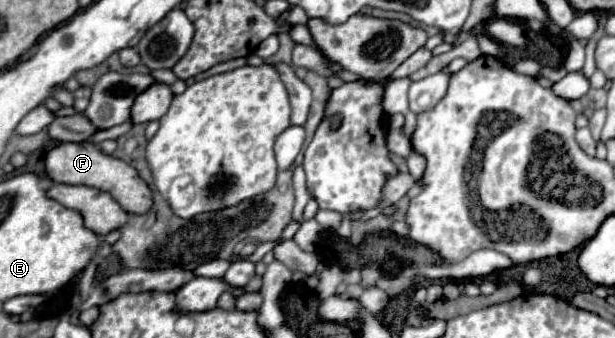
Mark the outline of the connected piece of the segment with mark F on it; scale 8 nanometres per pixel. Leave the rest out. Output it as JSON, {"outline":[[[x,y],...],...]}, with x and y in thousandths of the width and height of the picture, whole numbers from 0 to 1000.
{"outline":[[[146,417],[137,423],[98,423],[75,459],[75,512],[91,541],[114,541],[114,547],[143,547],[163,565],[179,571],[202,624],[208,630],[241,630],[247,612],[247,565],[211,494],[205,476],[166,453],[166,441]]]}

